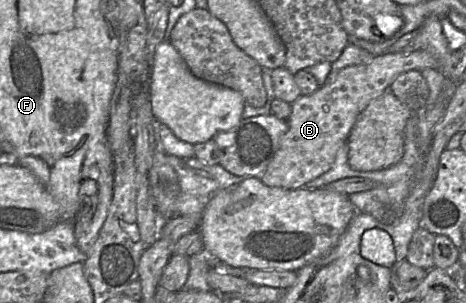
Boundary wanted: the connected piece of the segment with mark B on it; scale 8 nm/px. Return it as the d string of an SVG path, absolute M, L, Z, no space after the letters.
M426 49L410 54L385 53L374 56L369 63L347 66L339 71L333 82L326 82L311 95L301 95L291 103L288 131L280 138L278 149L261 176L261 181L270 187L301 189L327 172L338 149L347 141L358 116L367 105L388 91L402 73L426 68L439 70L437 59Z

